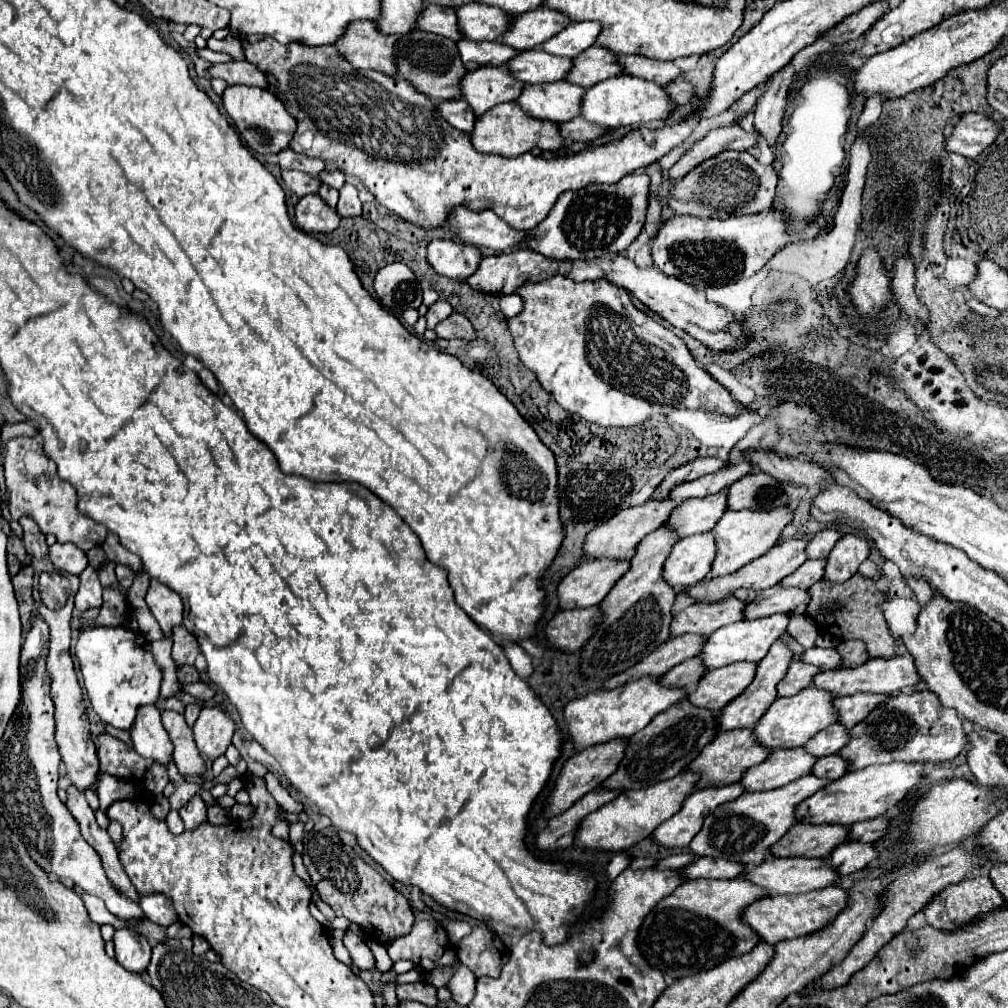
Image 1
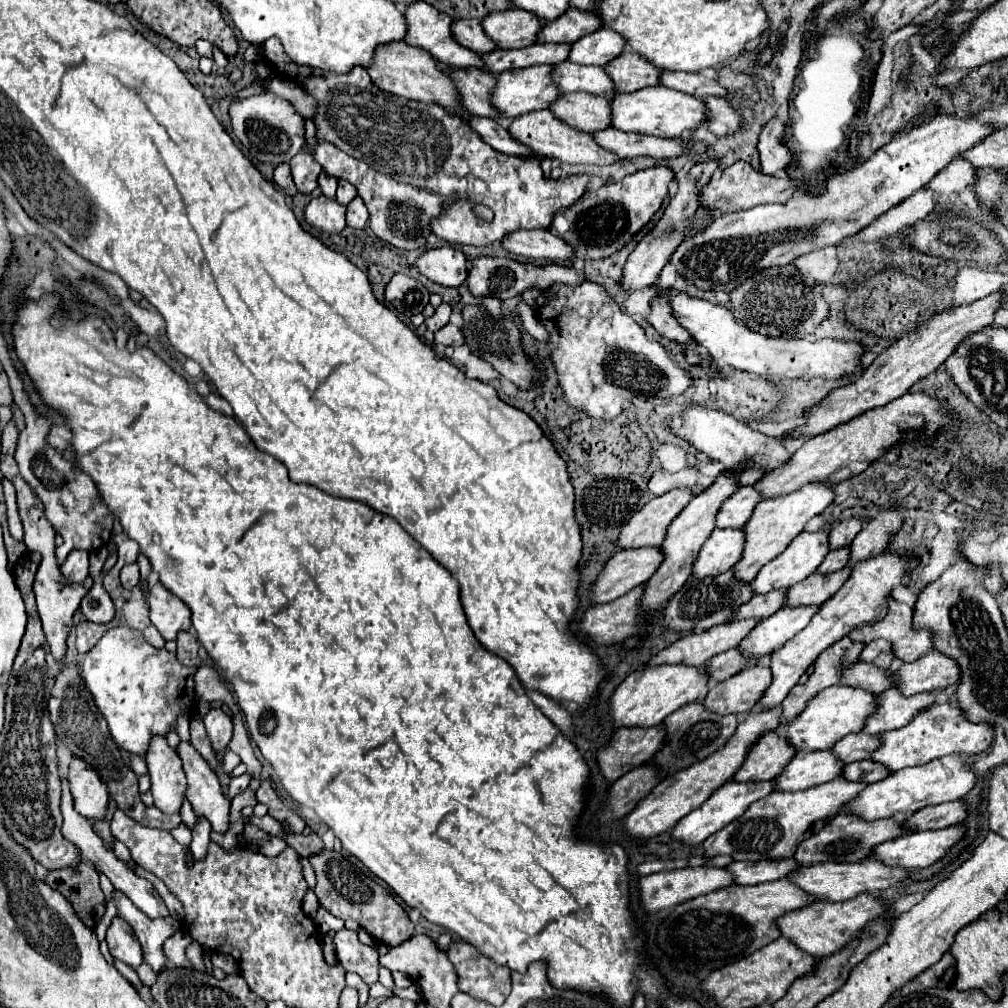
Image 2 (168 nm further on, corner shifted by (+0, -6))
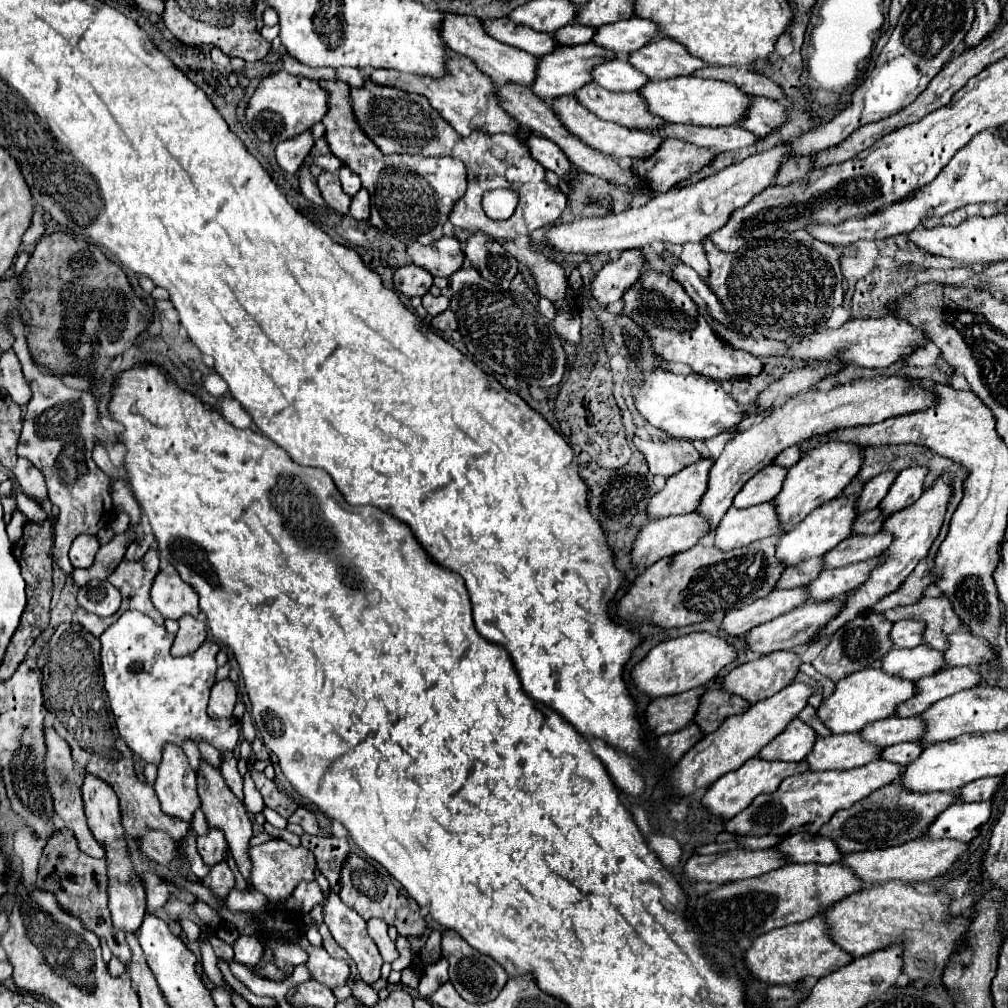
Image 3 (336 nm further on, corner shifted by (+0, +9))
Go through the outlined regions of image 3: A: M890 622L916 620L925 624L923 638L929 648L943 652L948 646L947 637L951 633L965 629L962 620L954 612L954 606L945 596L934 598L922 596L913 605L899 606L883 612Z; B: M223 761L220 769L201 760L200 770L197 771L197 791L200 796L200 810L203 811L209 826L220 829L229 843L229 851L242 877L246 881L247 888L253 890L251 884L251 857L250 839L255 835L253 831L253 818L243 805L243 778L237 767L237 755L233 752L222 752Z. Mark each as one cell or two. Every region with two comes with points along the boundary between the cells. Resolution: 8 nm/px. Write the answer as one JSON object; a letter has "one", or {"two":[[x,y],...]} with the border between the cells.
{"A":"one","B":{"two":[[219,769],[227,787],[242,801]]}}

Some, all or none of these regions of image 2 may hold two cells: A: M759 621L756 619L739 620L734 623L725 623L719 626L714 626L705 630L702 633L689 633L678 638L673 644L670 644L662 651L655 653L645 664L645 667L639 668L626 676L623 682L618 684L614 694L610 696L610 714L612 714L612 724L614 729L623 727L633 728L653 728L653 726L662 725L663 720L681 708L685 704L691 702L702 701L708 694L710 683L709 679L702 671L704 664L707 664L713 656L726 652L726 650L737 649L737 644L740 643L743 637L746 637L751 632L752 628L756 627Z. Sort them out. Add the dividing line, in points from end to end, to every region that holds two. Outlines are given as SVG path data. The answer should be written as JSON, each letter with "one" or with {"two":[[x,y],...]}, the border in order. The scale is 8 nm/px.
{"A":{"two":[[645,667],[664,663],[681,663],[701,668]]}}

